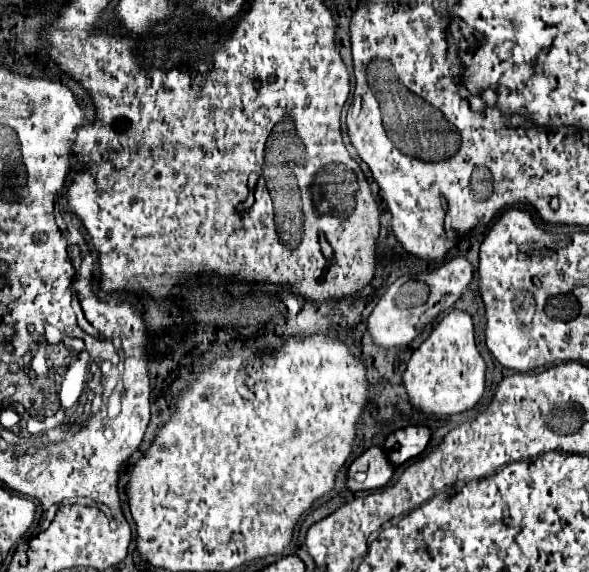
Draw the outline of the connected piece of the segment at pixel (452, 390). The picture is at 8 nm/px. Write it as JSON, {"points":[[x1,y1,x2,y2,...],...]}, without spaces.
{"points":[[453,310,435,326,431,336,417,350,413,350,407,368,403,372,403,386,407,390,413,408,425,414,459,414,473,408,481,400,485,390,485,362,475,346,473,320,469,314]]}

